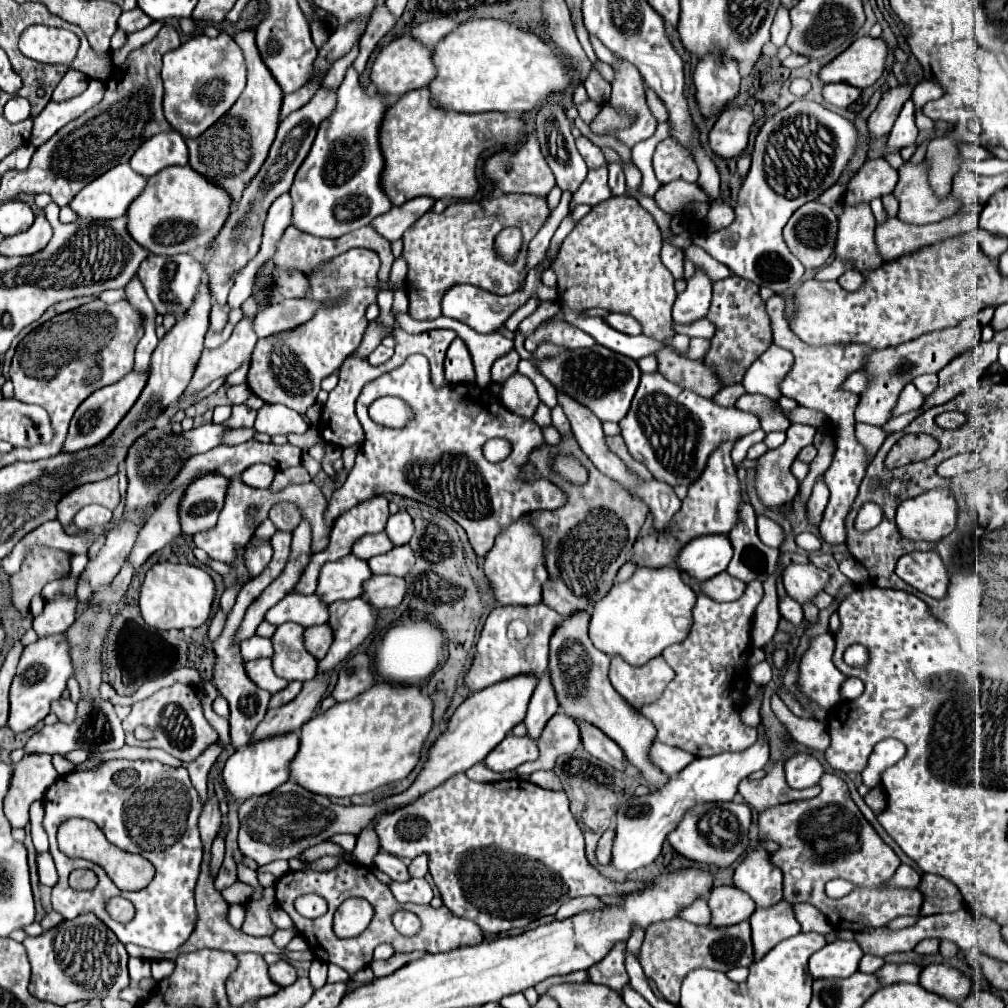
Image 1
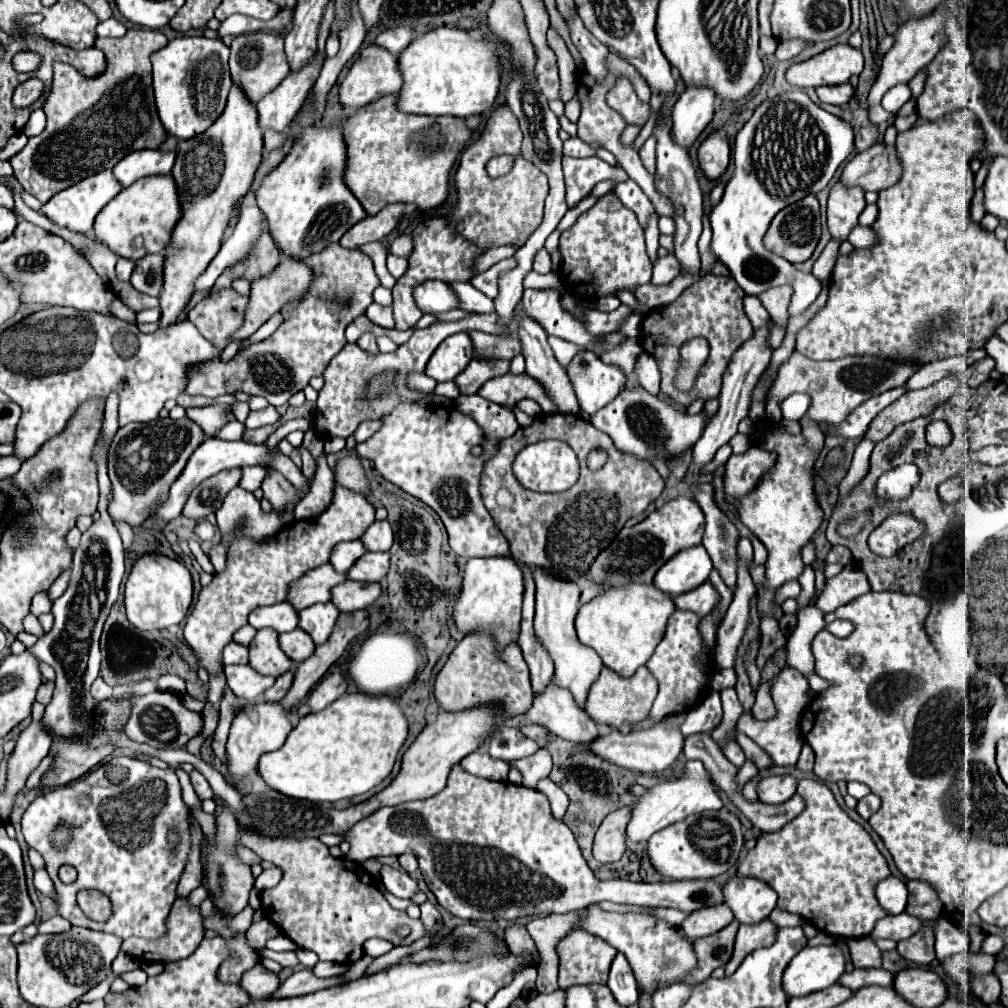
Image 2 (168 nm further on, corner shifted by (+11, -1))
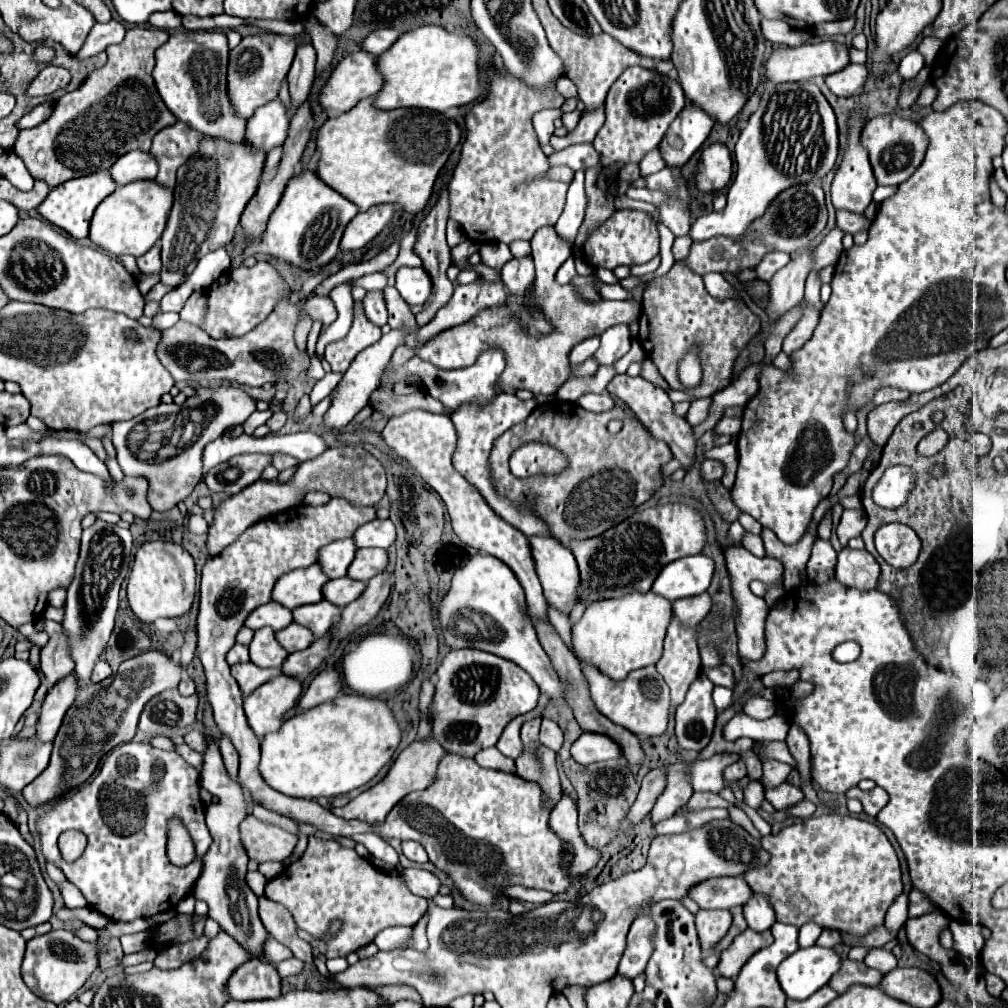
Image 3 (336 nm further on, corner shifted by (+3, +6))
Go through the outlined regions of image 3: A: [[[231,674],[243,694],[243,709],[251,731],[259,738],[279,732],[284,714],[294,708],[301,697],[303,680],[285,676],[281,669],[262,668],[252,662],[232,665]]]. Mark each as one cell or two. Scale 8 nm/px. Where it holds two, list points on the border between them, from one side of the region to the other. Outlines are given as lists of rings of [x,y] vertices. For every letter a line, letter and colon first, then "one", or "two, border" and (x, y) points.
A: two, border (281, 672), (260, 684), (243, 698)

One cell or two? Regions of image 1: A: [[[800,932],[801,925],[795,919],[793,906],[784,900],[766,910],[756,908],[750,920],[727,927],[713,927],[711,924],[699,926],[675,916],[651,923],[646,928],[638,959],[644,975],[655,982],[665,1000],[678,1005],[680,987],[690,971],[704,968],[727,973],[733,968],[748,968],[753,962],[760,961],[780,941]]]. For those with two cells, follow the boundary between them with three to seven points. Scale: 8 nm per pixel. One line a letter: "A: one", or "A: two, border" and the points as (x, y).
A: two, border (750, 920), (749, 928), (751, 931), (754, 961)

